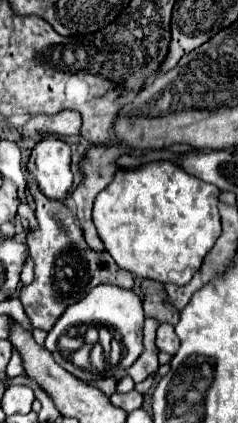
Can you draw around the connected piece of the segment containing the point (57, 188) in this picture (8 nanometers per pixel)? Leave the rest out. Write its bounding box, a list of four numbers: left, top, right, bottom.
[26,136,72,200]

